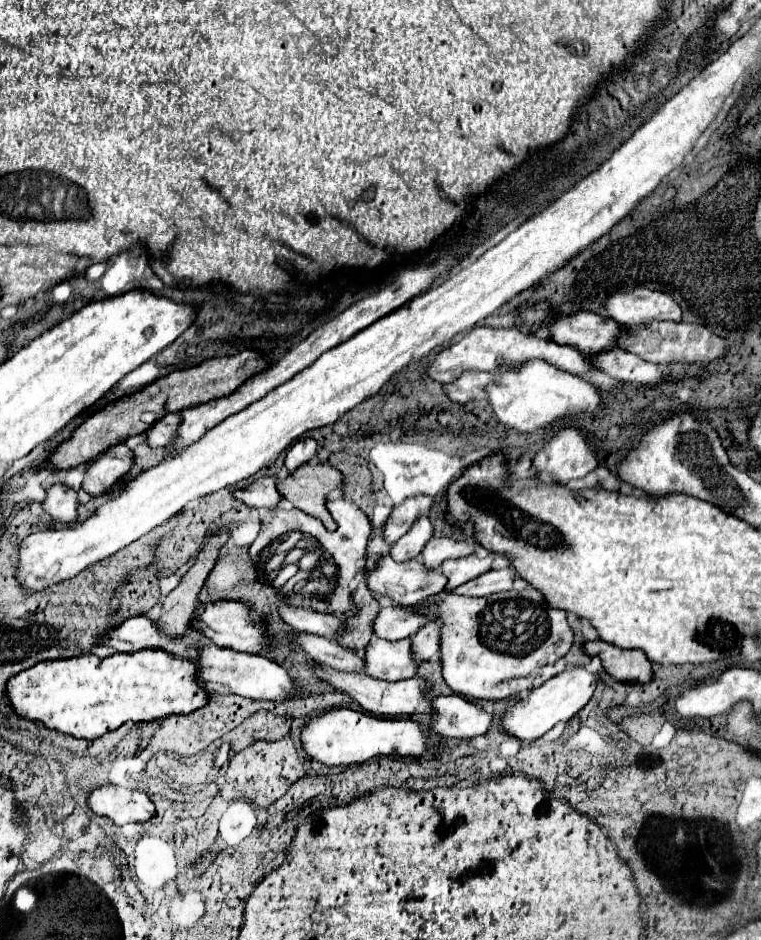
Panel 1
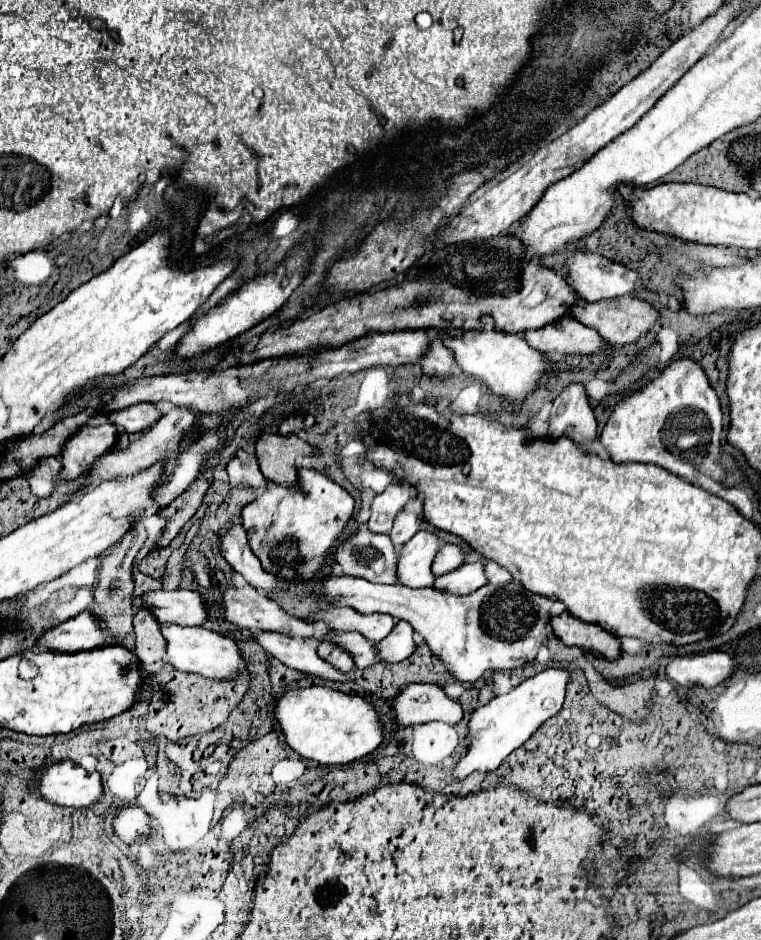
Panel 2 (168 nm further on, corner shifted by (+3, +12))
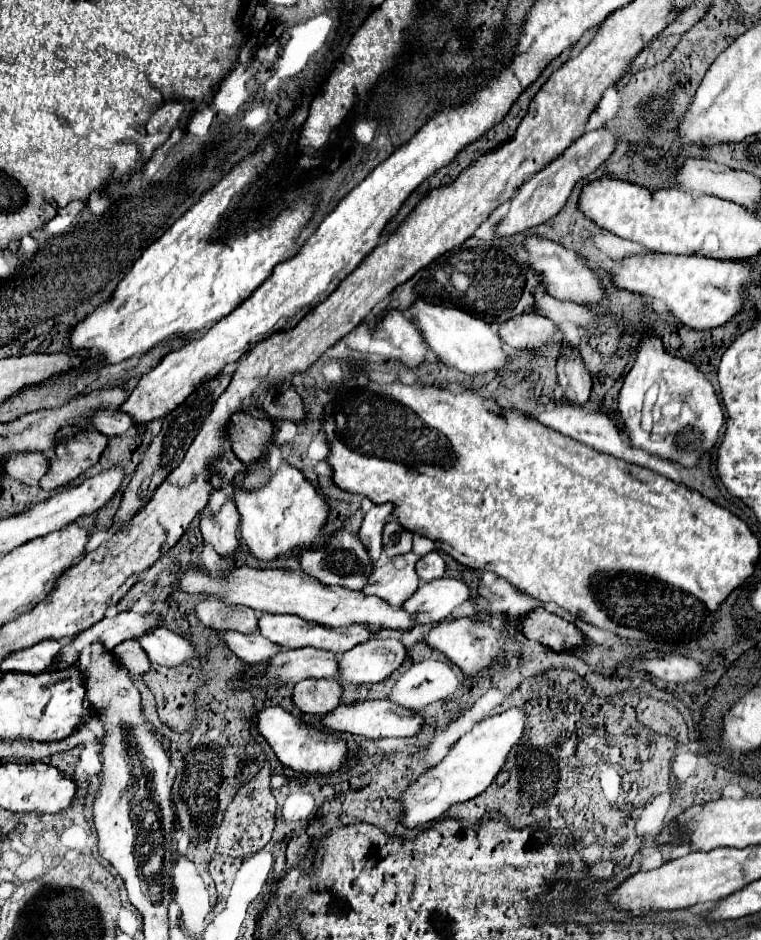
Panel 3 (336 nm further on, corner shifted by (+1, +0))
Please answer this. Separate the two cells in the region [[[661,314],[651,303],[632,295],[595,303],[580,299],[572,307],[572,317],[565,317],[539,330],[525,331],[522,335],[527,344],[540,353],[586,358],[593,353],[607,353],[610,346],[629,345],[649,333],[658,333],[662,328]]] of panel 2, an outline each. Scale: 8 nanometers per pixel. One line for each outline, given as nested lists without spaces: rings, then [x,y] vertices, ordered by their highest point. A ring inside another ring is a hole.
[[[627,295],[591,303],[584,299],[578,300],[572,307],[572,316],[584,327],[595,329],[603,340],[610,346],[624,346],[635,343],[638,339],[649,333],[658,333],[662,328],[663,315],[651,303],[638,299],[636,296]]]
[[[565,317],[539,330],[529,330],[522,334],[535,350],[540,353],[556,353],[563,356],[586,358],[593,353],[607,353],[610,344],[601,335],[584,327],[574,317]]]

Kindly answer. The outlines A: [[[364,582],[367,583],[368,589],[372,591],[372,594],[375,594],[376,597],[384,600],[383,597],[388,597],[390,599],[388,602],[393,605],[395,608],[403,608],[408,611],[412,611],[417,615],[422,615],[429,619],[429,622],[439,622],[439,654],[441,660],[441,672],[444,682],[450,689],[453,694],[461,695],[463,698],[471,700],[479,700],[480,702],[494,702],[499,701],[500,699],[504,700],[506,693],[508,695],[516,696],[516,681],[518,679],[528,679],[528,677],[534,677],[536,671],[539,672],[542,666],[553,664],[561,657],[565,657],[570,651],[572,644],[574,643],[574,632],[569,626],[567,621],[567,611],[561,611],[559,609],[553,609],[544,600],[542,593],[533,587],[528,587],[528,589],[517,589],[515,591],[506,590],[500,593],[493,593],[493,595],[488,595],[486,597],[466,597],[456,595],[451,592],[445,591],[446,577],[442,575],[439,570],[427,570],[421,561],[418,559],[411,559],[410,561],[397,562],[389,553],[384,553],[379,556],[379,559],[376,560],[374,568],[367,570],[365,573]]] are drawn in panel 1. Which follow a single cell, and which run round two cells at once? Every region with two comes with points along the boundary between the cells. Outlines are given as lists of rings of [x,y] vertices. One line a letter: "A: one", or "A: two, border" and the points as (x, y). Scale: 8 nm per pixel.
A: two, border (444, 591), (437, 592), (415, 604), (402, 605), (395, 601), (391, 603)

